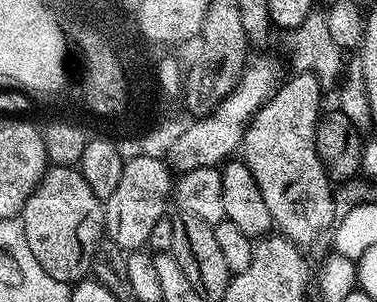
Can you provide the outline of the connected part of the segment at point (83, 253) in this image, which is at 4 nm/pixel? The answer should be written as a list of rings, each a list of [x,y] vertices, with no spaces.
[[[51,165],[43,172],[42,181],[36,185],[35,192],[25,201],[21,212],[21,222],[25,241],[29,241],[29,249],[33,257],[37,257],[41,269],[45,269],[49,277],[54,277],[55,280],[68,285],[74,285],[91,275],[93,253],[99,248],[105,235],[103,230],[104,206],[104,200],[98,199],[93,189],[89,189],[89,181],[85,181],[85,177],[75,167]]]

